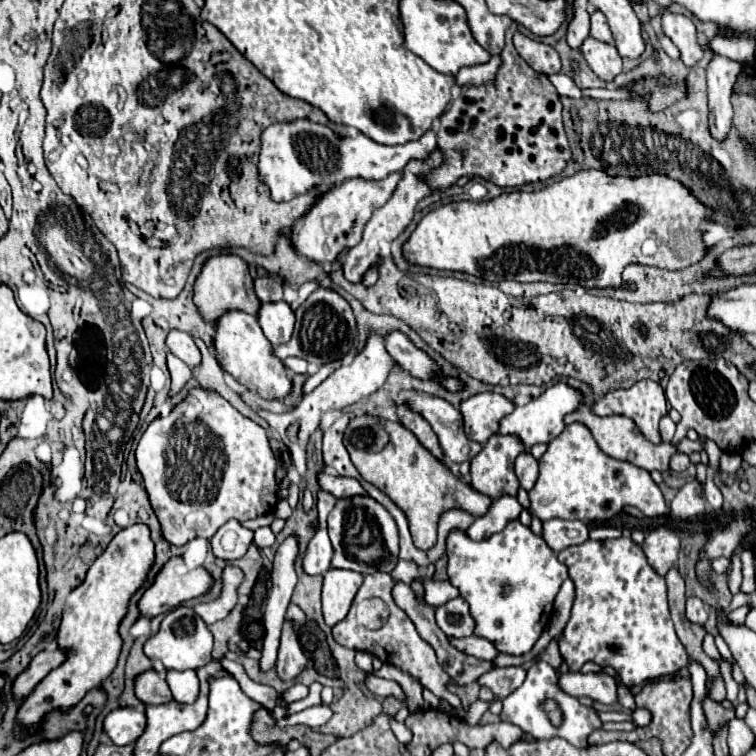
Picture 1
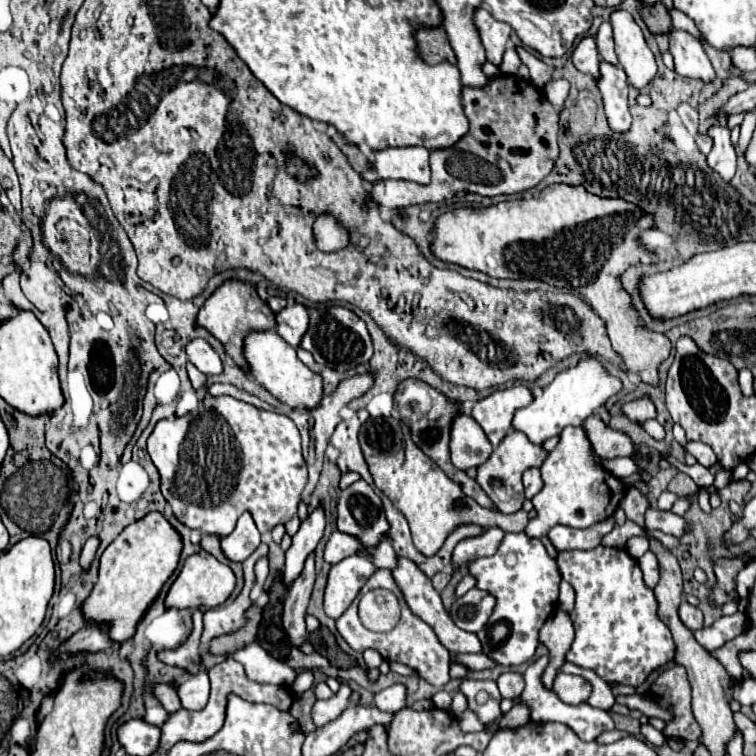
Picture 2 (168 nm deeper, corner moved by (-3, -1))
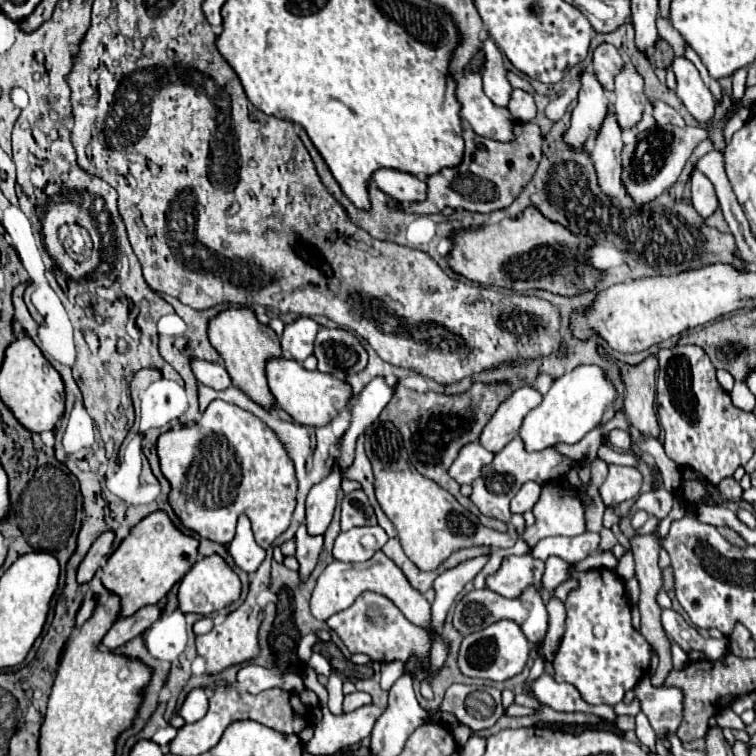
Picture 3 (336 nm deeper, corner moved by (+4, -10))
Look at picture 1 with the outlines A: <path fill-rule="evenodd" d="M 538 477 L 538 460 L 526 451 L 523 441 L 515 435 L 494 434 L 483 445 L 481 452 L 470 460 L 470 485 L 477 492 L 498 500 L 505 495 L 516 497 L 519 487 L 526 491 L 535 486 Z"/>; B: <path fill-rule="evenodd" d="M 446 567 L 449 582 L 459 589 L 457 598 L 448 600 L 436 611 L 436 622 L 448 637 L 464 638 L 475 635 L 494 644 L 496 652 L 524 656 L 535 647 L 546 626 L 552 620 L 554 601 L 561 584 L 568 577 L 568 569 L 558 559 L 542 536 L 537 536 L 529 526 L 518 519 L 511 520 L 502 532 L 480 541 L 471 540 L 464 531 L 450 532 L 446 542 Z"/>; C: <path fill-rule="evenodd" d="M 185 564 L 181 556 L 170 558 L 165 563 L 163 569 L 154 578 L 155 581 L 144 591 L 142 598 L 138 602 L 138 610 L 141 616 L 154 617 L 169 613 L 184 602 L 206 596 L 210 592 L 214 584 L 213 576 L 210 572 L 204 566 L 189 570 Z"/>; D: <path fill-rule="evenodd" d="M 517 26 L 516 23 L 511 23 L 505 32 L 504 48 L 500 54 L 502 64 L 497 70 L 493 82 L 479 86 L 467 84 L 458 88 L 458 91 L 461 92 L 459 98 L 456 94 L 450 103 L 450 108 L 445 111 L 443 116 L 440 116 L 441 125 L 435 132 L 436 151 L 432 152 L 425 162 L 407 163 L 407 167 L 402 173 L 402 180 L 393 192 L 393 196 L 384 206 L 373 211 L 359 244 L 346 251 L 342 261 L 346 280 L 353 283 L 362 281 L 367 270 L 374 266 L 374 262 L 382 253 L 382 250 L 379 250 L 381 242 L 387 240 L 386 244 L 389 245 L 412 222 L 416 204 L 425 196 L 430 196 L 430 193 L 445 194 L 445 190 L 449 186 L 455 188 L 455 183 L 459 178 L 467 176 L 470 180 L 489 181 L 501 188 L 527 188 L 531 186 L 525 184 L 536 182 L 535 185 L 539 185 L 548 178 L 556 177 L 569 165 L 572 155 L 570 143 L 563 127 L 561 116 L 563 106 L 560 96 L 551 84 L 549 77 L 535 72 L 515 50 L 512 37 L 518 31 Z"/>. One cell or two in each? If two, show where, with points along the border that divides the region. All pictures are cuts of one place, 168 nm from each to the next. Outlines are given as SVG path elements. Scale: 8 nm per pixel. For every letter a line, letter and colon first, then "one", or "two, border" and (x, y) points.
A: two, border (525, 451), (513, 462), (514, 473), (520, 486)
B: two, border (459, 595), (468, 603), (470, 614), (475, 622), (474, 634)
C: one
D: two, border (436, 151), (439, 152), (440, 162), (420, 177), (431, 192)

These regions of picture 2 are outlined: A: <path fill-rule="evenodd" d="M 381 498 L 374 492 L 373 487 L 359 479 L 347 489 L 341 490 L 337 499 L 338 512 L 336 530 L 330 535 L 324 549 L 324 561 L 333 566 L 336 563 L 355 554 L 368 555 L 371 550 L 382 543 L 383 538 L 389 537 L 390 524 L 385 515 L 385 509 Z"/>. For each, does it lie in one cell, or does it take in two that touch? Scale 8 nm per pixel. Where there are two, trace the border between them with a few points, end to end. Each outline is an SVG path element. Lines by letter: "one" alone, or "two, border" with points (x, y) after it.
A: two, border (336, 528), (338, 531), (355, 537), (360, 542), (361, 553)

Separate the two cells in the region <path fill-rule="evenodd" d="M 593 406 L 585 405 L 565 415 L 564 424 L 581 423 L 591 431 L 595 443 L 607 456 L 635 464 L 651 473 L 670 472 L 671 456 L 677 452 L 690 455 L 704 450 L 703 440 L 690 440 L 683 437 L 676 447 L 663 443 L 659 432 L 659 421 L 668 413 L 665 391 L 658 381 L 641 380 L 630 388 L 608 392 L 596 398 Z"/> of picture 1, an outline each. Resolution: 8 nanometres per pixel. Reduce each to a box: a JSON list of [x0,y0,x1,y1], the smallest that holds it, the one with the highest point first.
[[592,380,668,444],[564,405,704,473]]

